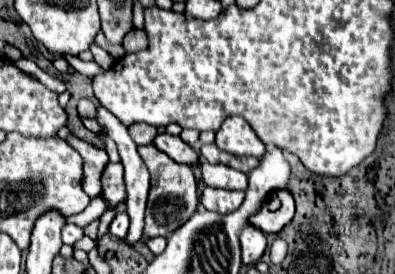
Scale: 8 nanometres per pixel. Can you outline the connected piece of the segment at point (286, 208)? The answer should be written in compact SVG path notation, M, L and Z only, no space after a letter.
M277 190L279 200L281 200L281 208L277 212L269 212L265 206L263 210L259 210L259 214L253 214L253 218L249 220L249 224L253 224L255 228L267 232L267 234L277 234L281 228L285 228L293 214L295 214L295 204L293 204L293 196L289 194L289 190Z

